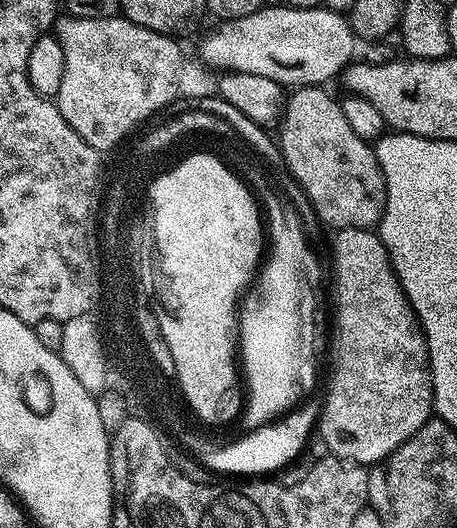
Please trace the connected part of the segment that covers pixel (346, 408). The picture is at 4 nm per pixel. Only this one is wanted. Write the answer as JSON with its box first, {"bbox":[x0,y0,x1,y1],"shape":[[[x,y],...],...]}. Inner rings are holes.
{"bbox":[319,229,434,467],"shape":[[[339,229],[334,237],[337,237],[333,241],[333,277],[337,280],[337,366],[334,367],[333,378],[329,381],[329,394],[323,398],[320,406],[319,433],[321,431],[321,437],[329,448],[326,450],[332,456],[339,457],[342,461],[352,461],[354,465],[373,467],[389,458],[400,445],[411,439],[411,435],[415,435],[415,431],[419,431],[419,427],[423,427],[423,423],[431,419],[434,407],[433,386],[429,376],[429,349],[425,346],[421,323],[399,283],[389,252],[380,236],[373,229]]]}

